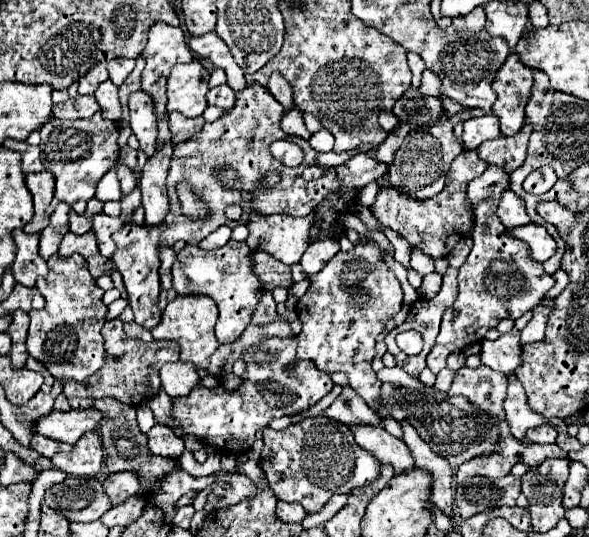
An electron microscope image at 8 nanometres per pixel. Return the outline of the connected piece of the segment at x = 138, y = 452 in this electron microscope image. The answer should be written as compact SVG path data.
M111 397L107 399L99 399L95 403L95 407L103 413L101 425L97 429L103 449L105 449L105 465L109 469L109 473L117 473L117 471L135 471L139 475L139 483L141 489L159 489L161 479L175 471L177 467L181 469L181 463L177 459L167 459L167 457L153 457L153 453L147 449L147 437L139 431L137 427L137 419L135 419L135 407L119 403Z

